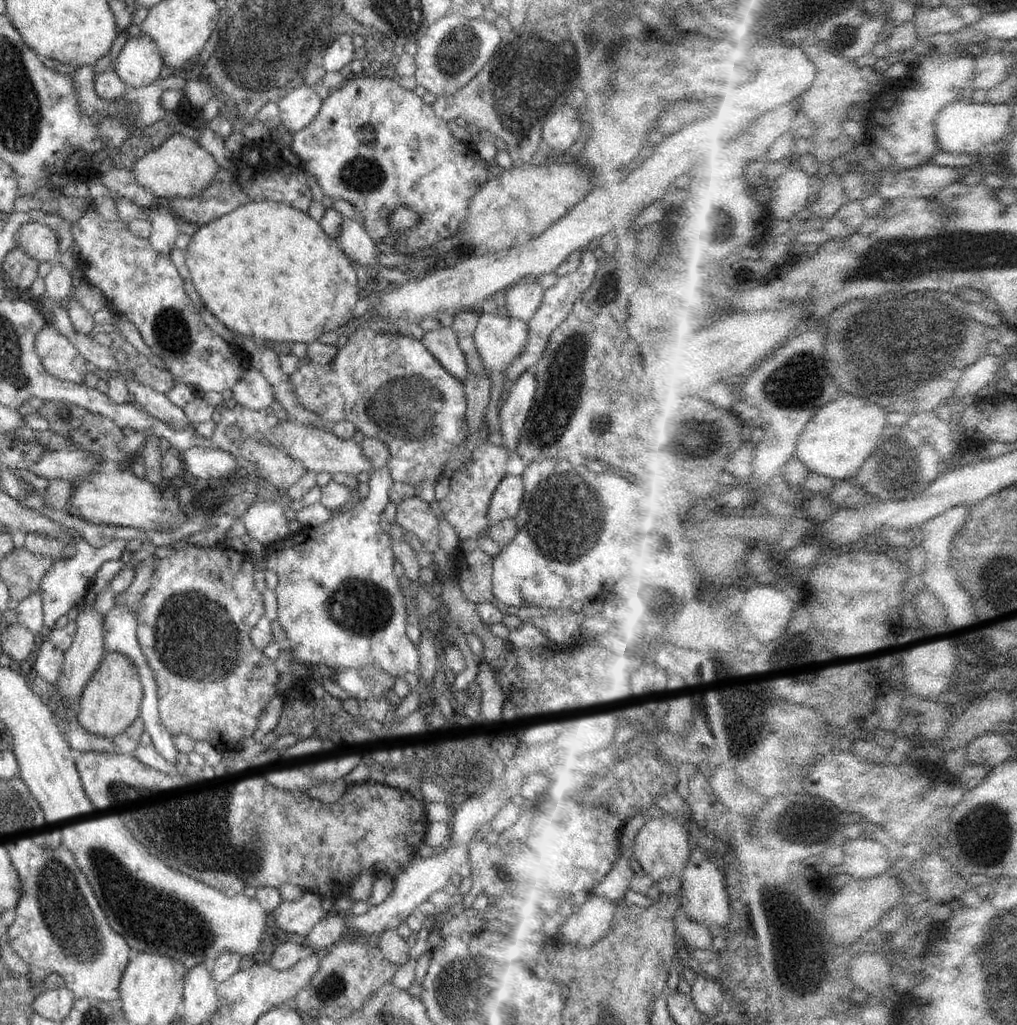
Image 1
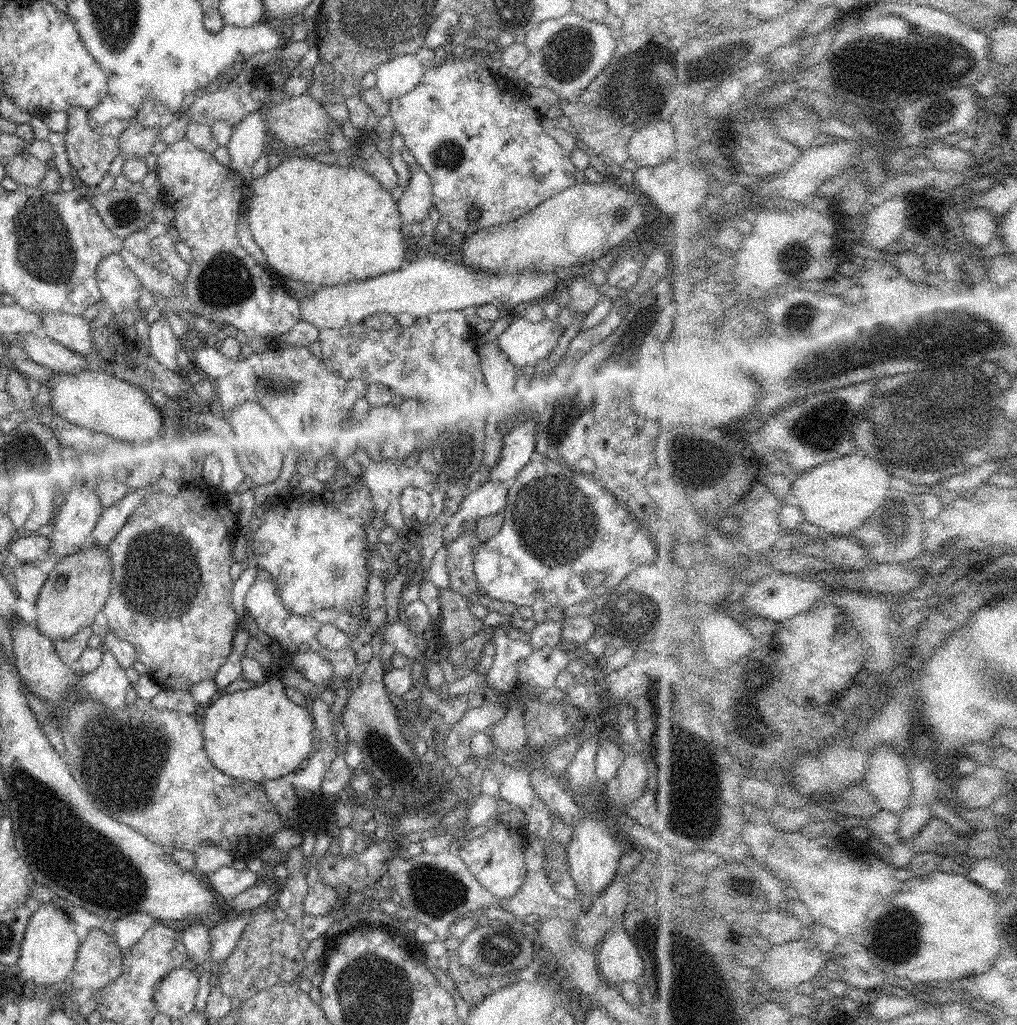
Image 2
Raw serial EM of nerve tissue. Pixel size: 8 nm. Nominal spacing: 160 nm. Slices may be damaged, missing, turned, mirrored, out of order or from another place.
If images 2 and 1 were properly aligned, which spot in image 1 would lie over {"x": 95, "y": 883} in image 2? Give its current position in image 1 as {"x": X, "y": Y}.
{"x": 188, "y": 938}

